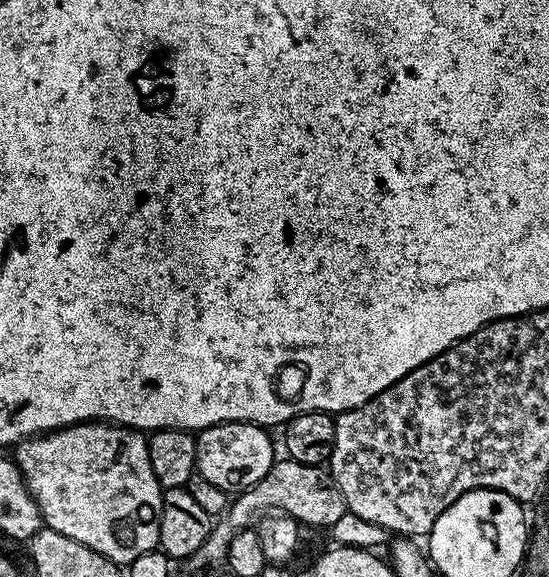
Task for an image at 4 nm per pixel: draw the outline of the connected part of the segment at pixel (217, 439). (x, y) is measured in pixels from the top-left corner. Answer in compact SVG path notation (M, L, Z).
M227 421L211 425L195 434L195 472L202 479L221 488L228 495L236 495L258 483L270 471L278 453L272 450L272 437L263 425L249 421Z

